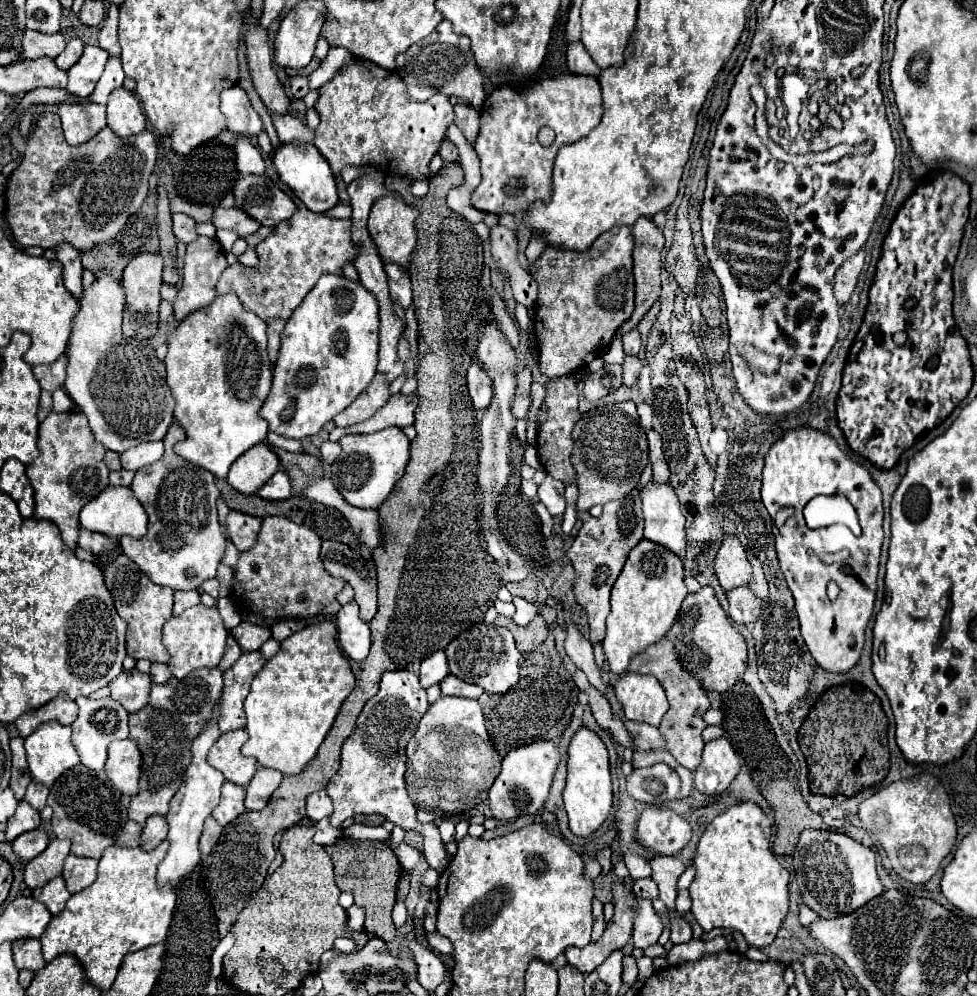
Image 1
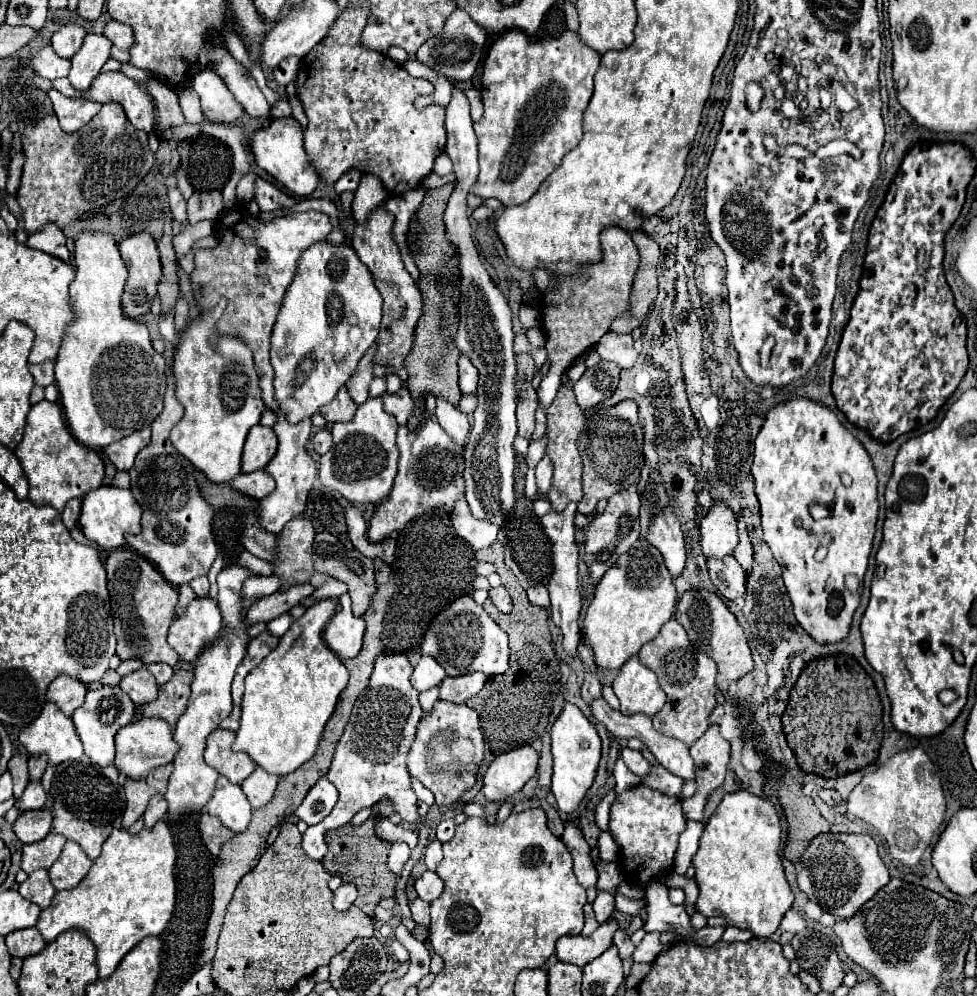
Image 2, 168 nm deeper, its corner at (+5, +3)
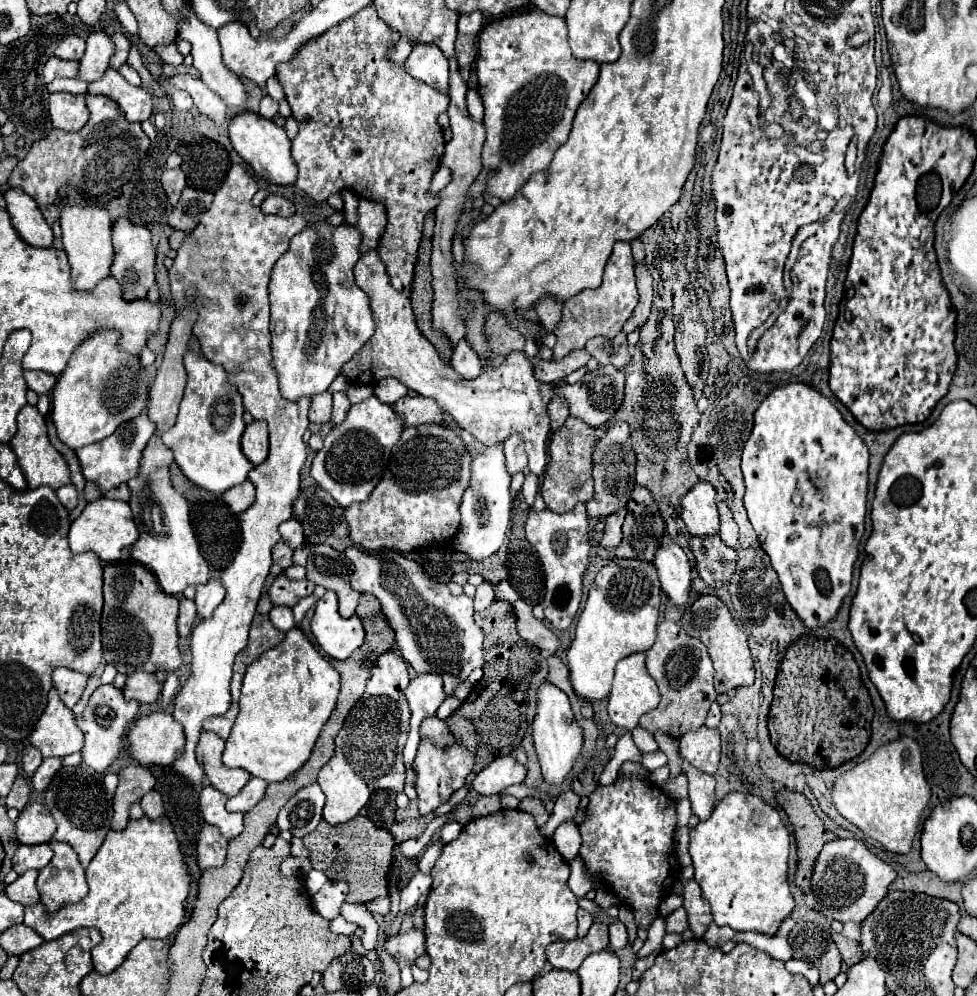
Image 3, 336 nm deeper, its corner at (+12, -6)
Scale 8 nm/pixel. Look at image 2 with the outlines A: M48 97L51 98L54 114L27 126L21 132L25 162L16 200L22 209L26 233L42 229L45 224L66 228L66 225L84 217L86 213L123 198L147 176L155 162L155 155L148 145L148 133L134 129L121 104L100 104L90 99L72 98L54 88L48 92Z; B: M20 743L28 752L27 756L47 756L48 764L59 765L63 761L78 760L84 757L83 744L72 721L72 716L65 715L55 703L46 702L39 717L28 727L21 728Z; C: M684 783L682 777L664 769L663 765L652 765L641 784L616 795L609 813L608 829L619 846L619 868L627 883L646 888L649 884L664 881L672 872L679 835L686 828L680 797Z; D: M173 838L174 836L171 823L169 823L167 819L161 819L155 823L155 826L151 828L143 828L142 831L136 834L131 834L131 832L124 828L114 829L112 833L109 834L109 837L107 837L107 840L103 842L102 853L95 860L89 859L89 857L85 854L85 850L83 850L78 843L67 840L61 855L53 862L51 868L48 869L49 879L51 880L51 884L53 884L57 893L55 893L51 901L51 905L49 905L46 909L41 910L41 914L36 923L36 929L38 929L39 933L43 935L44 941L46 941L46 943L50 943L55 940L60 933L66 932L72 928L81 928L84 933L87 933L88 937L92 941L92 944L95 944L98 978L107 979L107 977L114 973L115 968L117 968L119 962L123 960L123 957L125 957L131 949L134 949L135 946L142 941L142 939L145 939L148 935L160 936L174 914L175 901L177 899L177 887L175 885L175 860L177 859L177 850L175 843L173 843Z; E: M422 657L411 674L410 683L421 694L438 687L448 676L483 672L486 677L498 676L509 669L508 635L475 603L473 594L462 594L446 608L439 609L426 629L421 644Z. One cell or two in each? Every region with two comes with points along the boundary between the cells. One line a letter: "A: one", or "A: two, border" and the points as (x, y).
A: two, border (102, 104), (90, 121), (73, 132), (65, 131), (59, 125), (54, 114)
B: one
C: two, border (641, 784), (647, 784), (651, 788), (658, 789), (669, 796), (680, 797)
D: two, border (93, 860), (86, 875), (73, 888), (57, 891)
E: two, border (422, 655), (429, 654), (448, 675)

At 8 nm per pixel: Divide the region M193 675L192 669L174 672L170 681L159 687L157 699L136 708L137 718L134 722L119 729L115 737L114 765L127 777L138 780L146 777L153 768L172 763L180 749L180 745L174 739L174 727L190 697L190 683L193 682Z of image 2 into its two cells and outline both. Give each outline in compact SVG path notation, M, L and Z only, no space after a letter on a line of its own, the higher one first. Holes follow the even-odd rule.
M192 669L174 672L170 681L159 687L155 701L136 708L137 717L159 717L174 728L190 697L193 675Z
M137 717L130 725L119 729L115 737L115 745L115 767L135 780L146 777L153 768L172 763L180 749L180 745L174 739L174 728L171 728L168 721L159 717Z

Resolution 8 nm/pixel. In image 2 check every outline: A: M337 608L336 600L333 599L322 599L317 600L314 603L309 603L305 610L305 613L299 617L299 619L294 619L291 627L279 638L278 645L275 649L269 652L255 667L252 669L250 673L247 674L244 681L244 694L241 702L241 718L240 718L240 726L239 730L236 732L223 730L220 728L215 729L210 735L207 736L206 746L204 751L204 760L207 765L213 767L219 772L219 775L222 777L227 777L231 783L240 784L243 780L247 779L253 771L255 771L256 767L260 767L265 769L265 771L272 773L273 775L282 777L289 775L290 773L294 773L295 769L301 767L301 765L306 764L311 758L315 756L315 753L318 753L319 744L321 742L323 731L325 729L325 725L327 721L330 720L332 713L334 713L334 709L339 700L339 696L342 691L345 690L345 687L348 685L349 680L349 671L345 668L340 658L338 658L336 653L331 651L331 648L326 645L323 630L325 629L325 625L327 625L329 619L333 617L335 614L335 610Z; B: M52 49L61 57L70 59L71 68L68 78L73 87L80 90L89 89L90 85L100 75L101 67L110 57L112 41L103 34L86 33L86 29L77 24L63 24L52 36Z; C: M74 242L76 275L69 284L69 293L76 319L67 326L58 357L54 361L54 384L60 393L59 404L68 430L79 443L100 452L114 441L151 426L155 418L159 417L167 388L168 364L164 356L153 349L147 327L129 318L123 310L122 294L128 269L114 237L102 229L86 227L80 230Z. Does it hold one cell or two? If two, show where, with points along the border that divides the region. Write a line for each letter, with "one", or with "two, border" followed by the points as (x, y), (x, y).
A: two, border (236, 732), (231, 746), (236, 751), (244, 752), (258, 765)
B: two, border (86, 33), (80, 47), (69, 58)
C: one

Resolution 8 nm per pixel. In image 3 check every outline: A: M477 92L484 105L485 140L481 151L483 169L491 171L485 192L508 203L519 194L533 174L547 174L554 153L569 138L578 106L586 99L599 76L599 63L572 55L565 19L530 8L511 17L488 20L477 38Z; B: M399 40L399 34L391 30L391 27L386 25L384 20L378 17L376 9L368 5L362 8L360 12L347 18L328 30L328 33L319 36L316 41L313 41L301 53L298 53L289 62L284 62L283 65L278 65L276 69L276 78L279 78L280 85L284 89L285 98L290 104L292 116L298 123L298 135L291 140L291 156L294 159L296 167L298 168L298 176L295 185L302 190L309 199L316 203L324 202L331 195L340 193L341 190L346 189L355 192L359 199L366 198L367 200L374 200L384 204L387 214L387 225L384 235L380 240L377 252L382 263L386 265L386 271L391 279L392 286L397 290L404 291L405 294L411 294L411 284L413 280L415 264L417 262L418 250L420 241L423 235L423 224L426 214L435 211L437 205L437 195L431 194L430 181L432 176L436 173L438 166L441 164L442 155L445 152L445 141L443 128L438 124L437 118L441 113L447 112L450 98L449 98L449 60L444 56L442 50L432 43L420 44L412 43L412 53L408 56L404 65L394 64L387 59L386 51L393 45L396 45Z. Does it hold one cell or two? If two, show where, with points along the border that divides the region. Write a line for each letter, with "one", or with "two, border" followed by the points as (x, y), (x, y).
A: one
B: two, border (403, 65), (411, 75), (448, 95)

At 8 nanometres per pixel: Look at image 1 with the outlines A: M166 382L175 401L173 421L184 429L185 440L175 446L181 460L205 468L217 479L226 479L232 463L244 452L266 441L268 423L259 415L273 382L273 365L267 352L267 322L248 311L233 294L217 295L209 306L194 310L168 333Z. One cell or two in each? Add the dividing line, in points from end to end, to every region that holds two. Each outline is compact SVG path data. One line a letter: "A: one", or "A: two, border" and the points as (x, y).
A: one

